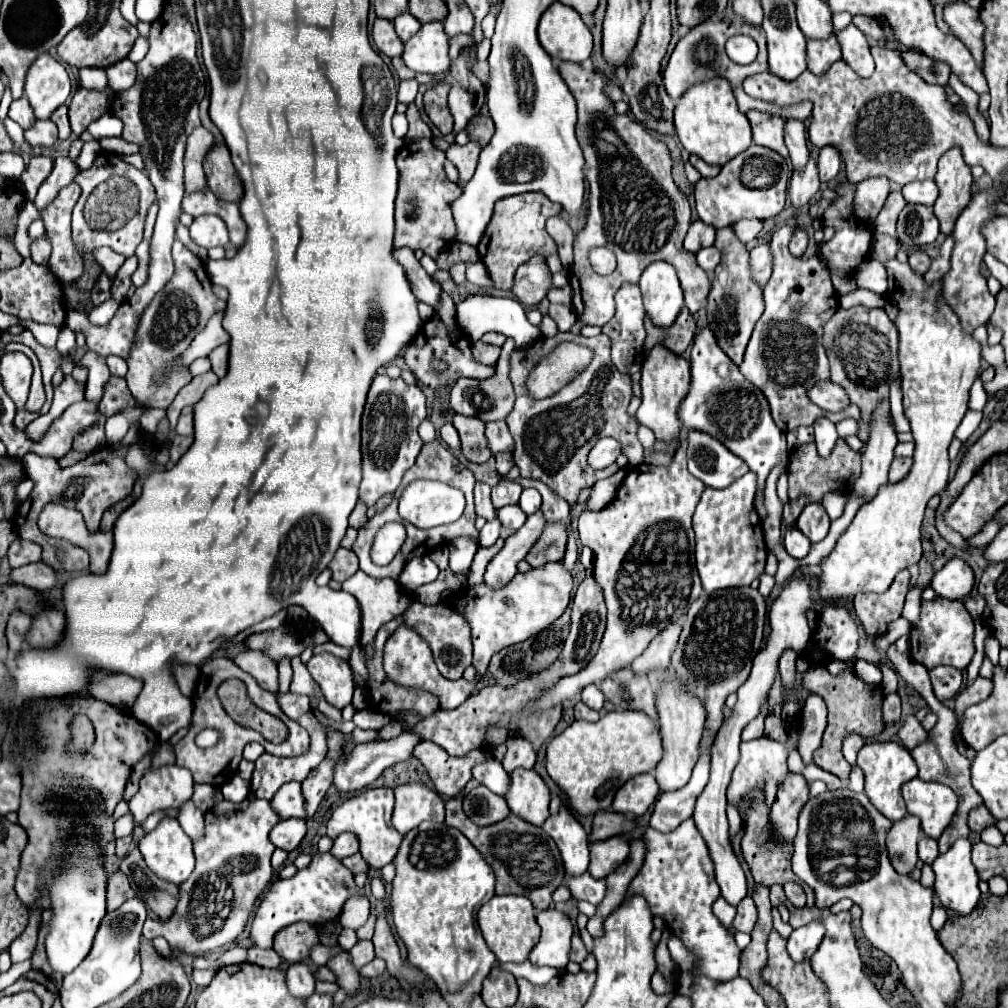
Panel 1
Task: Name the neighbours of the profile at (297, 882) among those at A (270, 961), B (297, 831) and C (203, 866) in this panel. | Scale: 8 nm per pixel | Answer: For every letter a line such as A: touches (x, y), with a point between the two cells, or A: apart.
A: touches (262, 947)
B: apart
C: touches (261, 897)

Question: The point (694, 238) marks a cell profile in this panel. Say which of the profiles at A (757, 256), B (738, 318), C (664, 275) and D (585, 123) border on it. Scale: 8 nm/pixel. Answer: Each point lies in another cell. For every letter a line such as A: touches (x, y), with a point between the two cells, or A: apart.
A: apart
B: touches (714, 236)
C: apart
D: touches (684, 239)

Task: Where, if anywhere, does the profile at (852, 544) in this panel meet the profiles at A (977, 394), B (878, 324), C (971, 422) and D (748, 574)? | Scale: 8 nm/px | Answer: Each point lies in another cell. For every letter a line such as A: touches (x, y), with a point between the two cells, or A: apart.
A: touches (969, 392)
B: touches (897, 348)
C: touches (960, 423)
D: apart

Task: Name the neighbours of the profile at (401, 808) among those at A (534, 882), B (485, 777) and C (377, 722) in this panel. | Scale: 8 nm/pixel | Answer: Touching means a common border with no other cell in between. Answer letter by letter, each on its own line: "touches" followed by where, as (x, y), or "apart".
A: touches (444, 810)
B: apart
C: apart

